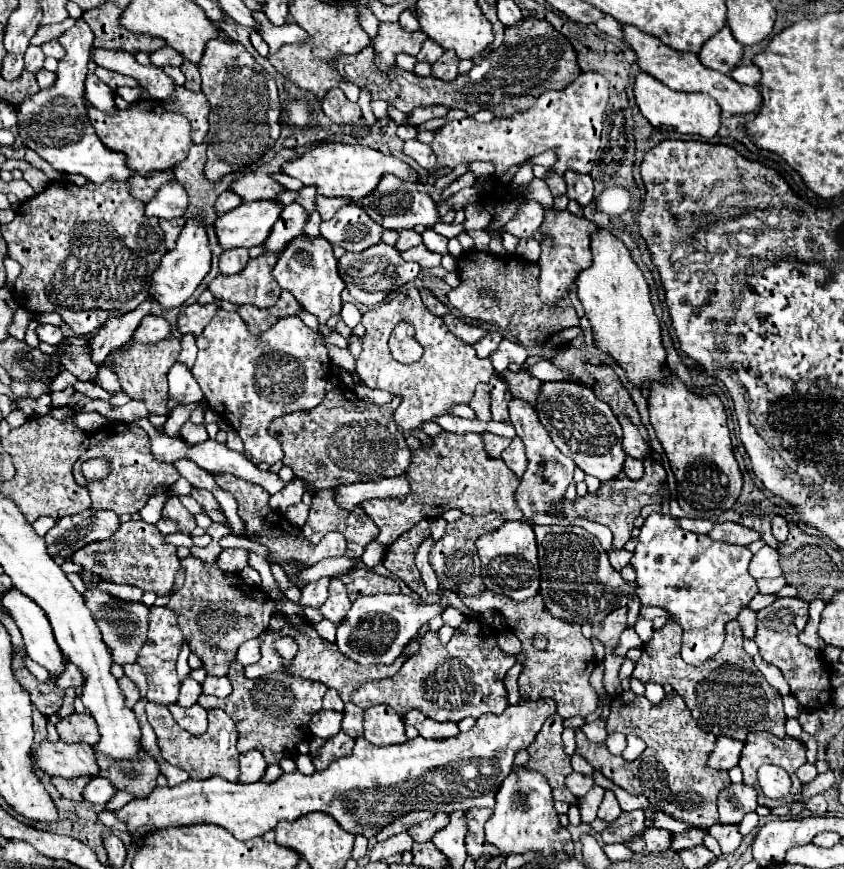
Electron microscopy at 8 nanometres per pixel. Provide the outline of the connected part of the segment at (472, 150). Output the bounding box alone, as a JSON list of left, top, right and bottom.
[428,72,610,184]

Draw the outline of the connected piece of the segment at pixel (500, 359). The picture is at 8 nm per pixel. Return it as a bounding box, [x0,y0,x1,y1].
[490,340,528,372]

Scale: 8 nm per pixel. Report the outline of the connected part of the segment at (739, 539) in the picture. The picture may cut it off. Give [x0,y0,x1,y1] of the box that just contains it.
[708,522,760,546]

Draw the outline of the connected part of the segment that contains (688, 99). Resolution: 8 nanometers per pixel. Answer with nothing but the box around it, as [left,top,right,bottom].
[634,74,720,138]

